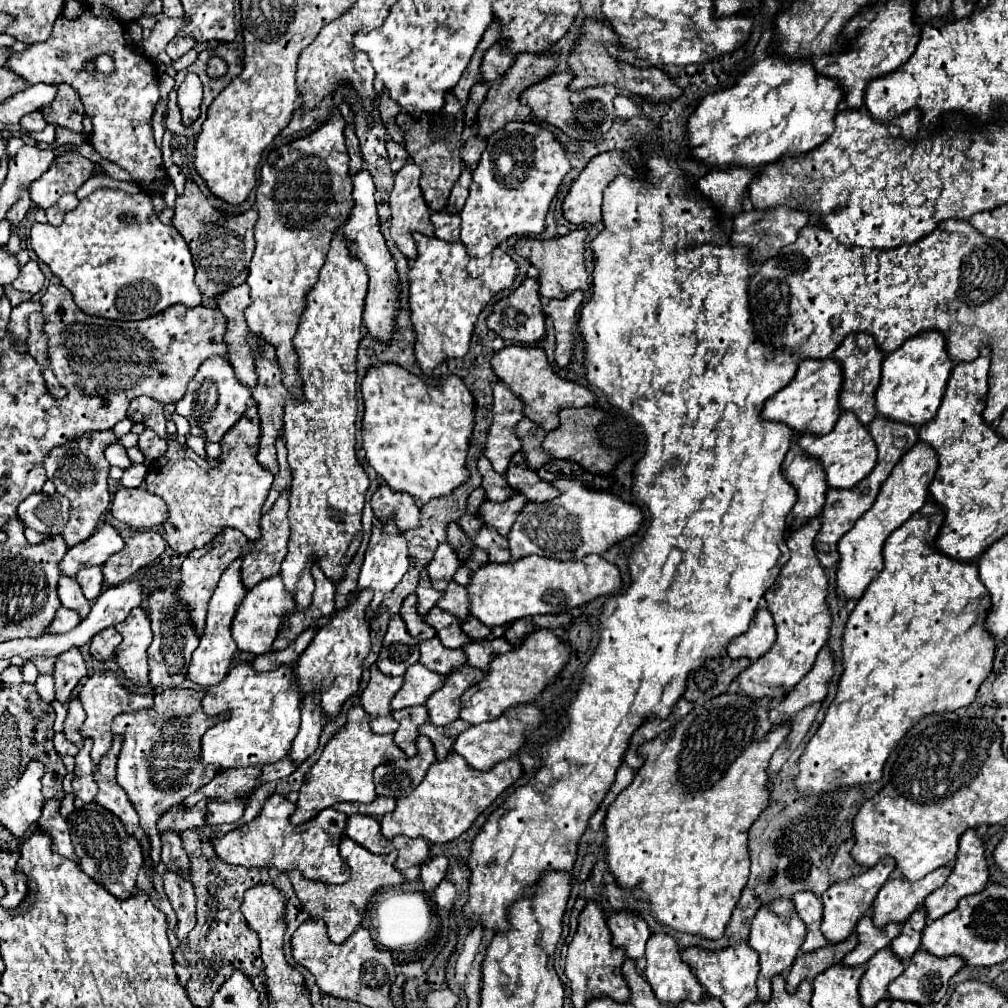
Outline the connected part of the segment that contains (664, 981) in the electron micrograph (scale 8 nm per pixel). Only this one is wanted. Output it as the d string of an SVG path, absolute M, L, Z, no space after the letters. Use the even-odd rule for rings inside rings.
M653 934L647 942L647 968L645 968L645 978L651 984L655 996L659 1002L671 1002L671 1004L681 1004L687 998L694 1003L698 1003L703 996L704 989L689 970L689 966L683 964L681 954L677 950L677 942L667 936L667 934ZM687 976L687 978L685 978ZM685 987L688 987L688 994Z

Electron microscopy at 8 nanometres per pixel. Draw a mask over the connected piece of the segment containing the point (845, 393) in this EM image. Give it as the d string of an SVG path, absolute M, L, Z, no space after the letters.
M857 332L849 334L845 342L833 352L833 360L841 364L843 370L843 386L839 394L839 406L841 410L851 410L863 424L869 424L877 412L875 412L875 388L879 386L881 378L881 362L883 362L883 352L875 346L875 340L867 332Z

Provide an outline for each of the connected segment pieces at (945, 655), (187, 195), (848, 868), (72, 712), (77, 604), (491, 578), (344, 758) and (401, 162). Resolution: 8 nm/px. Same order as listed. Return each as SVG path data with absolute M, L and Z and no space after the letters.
M927 502L887 538L883 546L885 568L865 590L843 628L843 674L837 684L837 696L797 762L799 774L793 786L799 796L829 794L845 786L881 780L885 760L923 716L969 706L981 682L989 676L995 652L995 642L983 628L989 594L977 576L975 564L955 562L935 550L933 542L941 522L943 510Z
M185 182L185 192L179 194L175 200L175 216L171 224L181 232L191 248L197 270L195 284L199 286L203 296L215 298L231 286L239 286L245 282L249 262L255 250L253 226L257 218L259 216L255 210L245 210L243 214L225 214L207 200L207 196L199 190L197 182Z
M847 840L835 852L835 860L833 860L831 868L829 868L829 874L831 874L831 880L833 882L849 880L849 878L853 878L853 876L857 876L861 872L861 868L853 862L853 858L849 854L851 848L853 848L853 840Z
M73 698L73 700L69 702L69 714L67 714L67 720L65 720L65 736L67 736L73 744L77 744L79 748L83 746L83 736L81 736L81 732L79 732L83 720L85 720L85 710L83 710L83 706L81 706L81 700L79 700L79 698Z
M65 576L59 578L59 600L65 608L71 608L71 610L79 612L81 618L87 618L87 614L91 610L91 604L81 594L81 588L77 586L75 578L65 578Z
M527 556L507 564L487 562L471 574L471 582L467 584L469 612L485 626L501 626L525 616L567 612L597 596L611 594L619 590L619 586L621 576L617 566L601 556L585 556L569 562L543 556Z
M353 706L347 712L347 724L331 736L327 746L321 752L319 762L315 762L305 776L305 782L299 790L297 808L291 814L291 824L303 824L315 818L321 810L331 808L337 802L371 802L375 798L373 790L373 770L375 766L387 760L405 758L405 752L395 746L393 734L373 734L369 728L369 718L361 706Z
M392 140L386 143L386 149L391 170L393 173L397 173L407 163L408 153L403 144L393 142Z

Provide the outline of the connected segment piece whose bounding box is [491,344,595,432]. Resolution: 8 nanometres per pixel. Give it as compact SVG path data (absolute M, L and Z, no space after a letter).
M519 344L505 346L493 354L491 368L497 374L497 378L523 402L523 414L547 432L557 428L559 424L557 414L561 408L583 408L595 402L595 394L585 386L555 376L555 372L547 362L545 352L537 346L519 346Z

